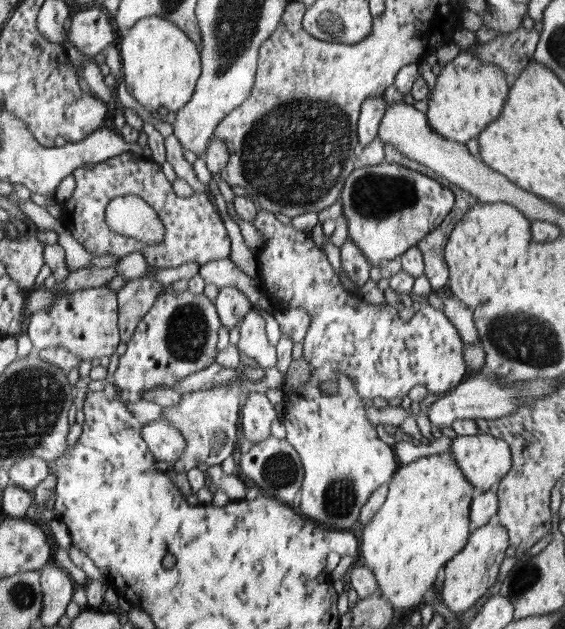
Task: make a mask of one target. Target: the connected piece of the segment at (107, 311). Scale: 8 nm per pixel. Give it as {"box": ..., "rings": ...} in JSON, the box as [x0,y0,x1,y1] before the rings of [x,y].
{"box":[24,286,121,362],"rings":[[[106,286],[74,291],[70,295],[60,295],[53,301],[48,311],[34,313],[24,331],[28,333],[37,352],[49,347],[64,346],[80,362],[85,359],[101,359],[111,356],[121,341],[118,324],[118,300],[116,291]]]}

